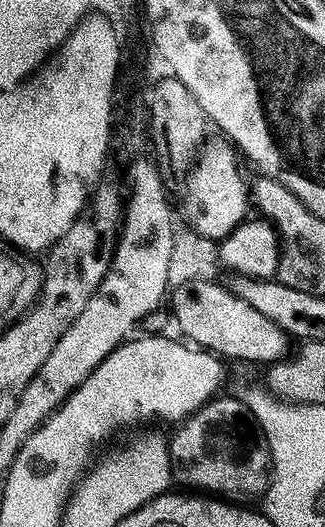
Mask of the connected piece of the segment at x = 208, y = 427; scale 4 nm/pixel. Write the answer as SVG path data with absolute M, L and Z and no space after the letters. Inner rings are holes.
M211 401L181 420L178 432L168 439L170 473L175 484L197 489L227 501L261 500L270 488L272 464L266 434L245 405L221 407Z

